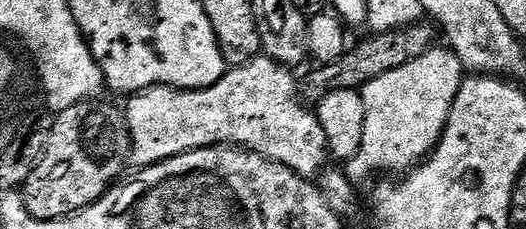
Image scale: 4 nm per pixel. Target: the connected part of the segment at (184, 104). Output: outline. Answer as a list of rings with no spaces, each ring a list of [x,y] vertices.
[[[255,57],[246,63],[243,67],[236,67],[227,70],[220,81],[216,81],[216,85],[211,87],[203,87],[201,91],[179,91],[176,87],[150,87],[148,90],[135,94],[134,99],[126,107],[126,127],[128,132],[128,159],[135,163],[135,168],[151,167],[154,163],[162,163],[165,159],[171,159],[177,155],[183,155],[186,151],[195,151],[201,147],[216,147],[219,145],[233,145],[254,152],[256,155],[262,155],[266,159],[276,161],[280,165],[284,165],[288,169],[292,169],[297,175],[303,177],[314,177],[323,170],[322,162],[328,159],[328,144],[326,142],[326,134],[318,121],[318,116],[313,110],[310,111],[305,107],[307,104],[300,98],[300,83],[289,66],[284,63],[278,63],[275,59],[265,57]]]

